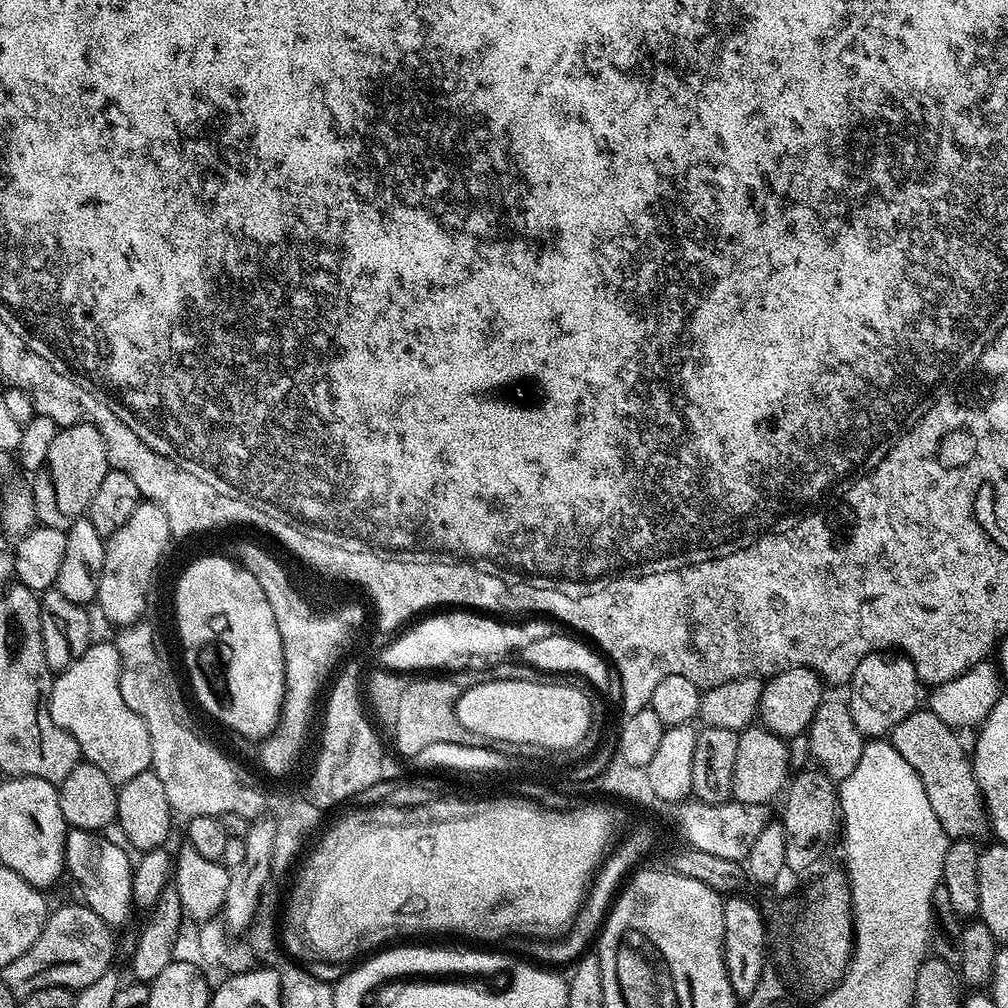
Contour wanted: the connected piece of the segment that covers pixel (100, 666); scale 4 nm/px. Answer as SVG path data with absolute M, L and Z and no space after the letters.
M93 642L82 658L75 660L53 679L48 699L50 718L54 718L54 722L70 733L74 742L78 742L81 757L87 763L98 766L98 770L102 770L102 774L106 774L106 778L117 786L152 767L146 722L130 710L126 702L122 702L119 677L120 655L115 643Z

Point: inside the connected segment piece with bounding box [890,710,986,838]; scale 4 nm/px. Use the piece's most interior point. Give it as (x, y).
(931, 746)

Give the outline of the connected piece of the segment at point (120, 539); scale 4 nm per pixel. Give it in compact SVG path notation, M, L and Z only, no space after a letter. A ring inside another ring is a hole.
M142 502L130 514L130 519L112 536L107 537L104 545L104 561L102 562L102 578L98 586L96 600L100 608L104 611L104 616L115 626L127 626L137 623L140 616L148 608L148 587L152 584L152 575L156 572L156 567L160 564L160 559L164 556L164 551L168 548L168 540L172 536L172 527L168 525L168 519L164 511L156 504L151 502Z

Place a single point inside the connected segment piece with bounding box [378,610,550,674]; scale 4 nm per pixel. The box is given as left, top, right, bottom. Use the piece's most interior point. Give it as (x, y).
(439, 640)

